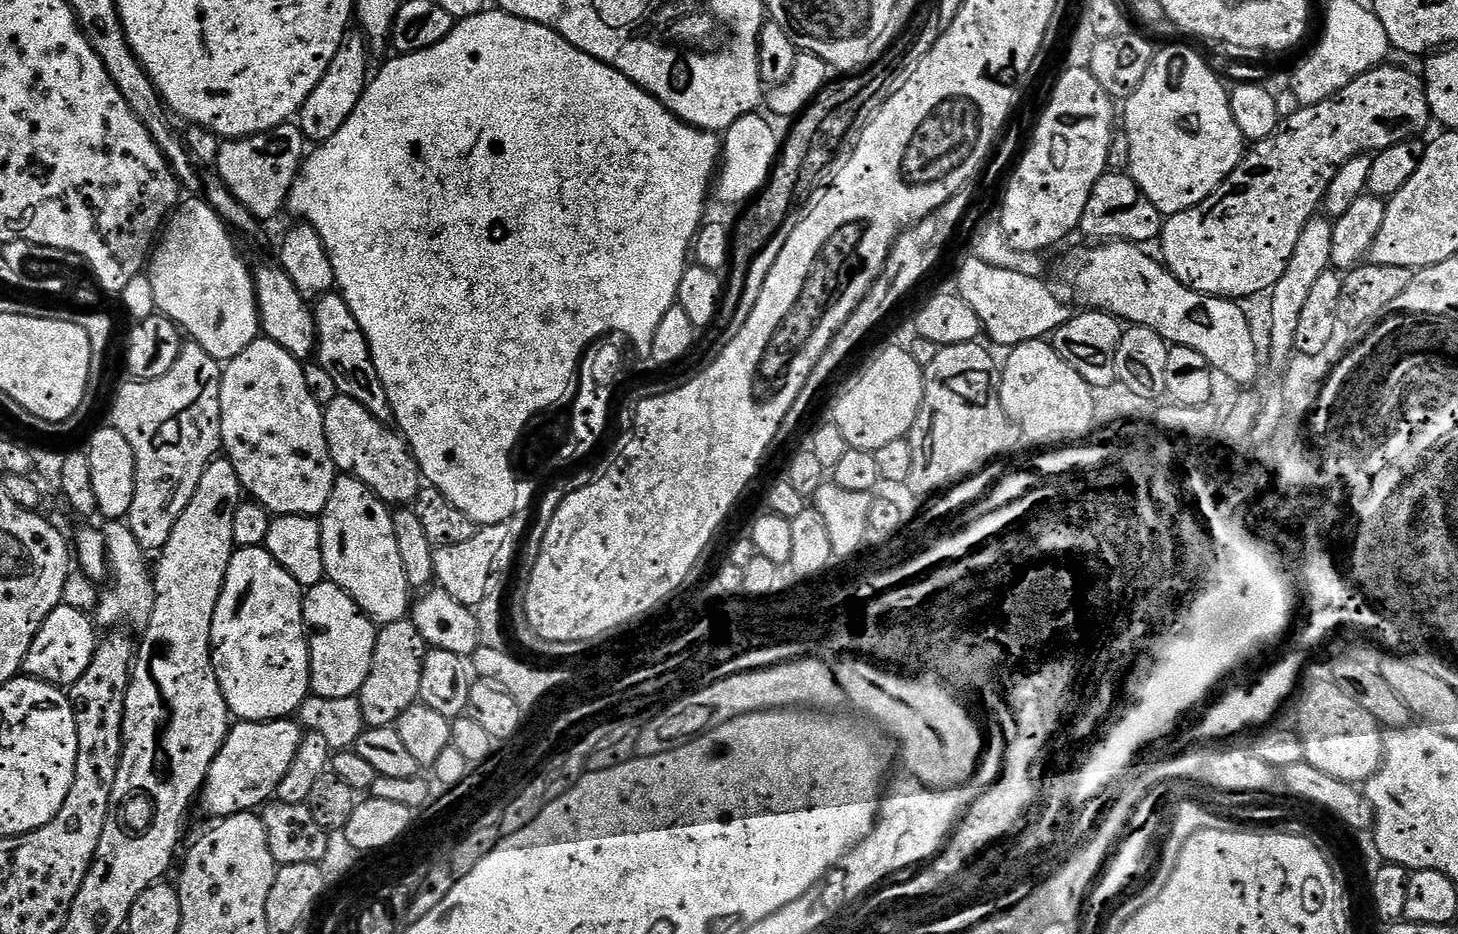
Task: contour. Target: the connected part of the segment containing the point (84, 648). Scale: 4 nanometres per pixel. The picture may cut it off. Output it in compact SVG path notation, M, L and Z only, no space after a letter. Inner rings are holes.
M62 602L48 615L34 642L30 642L23 671L36 680L44 680L65 690L71 689L72 684L78 682L78 678L82 678L82 674L86 674L86 670L92 665L98 643L96 631L97 625L85 609Z

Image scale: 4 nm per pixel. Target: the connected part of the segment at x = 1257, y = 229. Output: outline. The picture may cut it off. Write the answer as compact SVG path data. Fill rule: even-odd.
M1384 62L1377 68L1372 68L1369 72L1362 74L1358 78L1354 78L1348 86L1342 90L1338 90L1330 98L1325 101L1318 102L1317 105L1306 105L1297 107L1297 112L1292 112L1283 117L1276 133L1265 140L1257 140L1245 151L1244 159L1241 160L1235 170L1227 176L1209 196L1202 202L1198 202L1198 206L1190 206L1186 210L1182 210L1178 214L1167 217L1164 221L1163 228L1160 229L1158 237L1158 245L1160 244L1159 255L1162 257L1162 263L1165 268L1171 272L1174 278L1178 278L1178 282L1182 282L1187 288L1193 288L1196 292L1204 292L1207 296L1223 296L1231 298L1235 301L1250 294L1255 294L1260 290L1274 288L1275 284L1283 276L1283 272L1287 268L1287 264L1294 254L1294 248L1301 237L1303 227L1306 226L1313 216L1317 215L1318 209L1323 205L1324 195L1330 186L1330 182L1338 174L1338 170L1350 158L1359 156L1364 153L1375 154L1384 148L1389 148L1395 144L1401 144L1407 140L1415 140L1423 137L1423 132L1427 130L1428 124L1432 120L1432 111L1428 105L1426 98L1426 90L1424 89L1424 81L1419 75L1410 70L1400 68L1391 62Z

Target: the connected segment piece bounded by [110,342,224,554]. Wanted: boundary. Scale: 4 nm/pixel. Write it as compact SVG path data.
M188 342L181 347L178 358L162 378L153 380L129 379L116 392L116 401L112 404L111 427L117 428L130 442L130 450L134 450L136 463L136 489L134 502L130 506L126 522L130 530L134 530L134 538L149 554L159 553L170 542L170 534L174 530L174 522L186 510L190 498L194 498L194 490L198 490L198 482L202 482L202 474L210 461L217 459L221 451L220 442L220 395L222 394L221 361L215 360L202 346Z

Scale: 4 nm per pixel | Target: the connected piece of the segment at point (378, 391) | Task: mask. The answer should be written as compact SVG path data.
M336 290L328 292L315 301L314 313L316 319L315 363L320 364L322 370L326 370L326 374L330 374L330 378L334 378L334 386L339 395L354 398L354 402L366 406L366 410L370 410L370 414L374 414L384 424L391 425L394 421L394 410L390 406L390 398L386 398L386 386L382 386L382 378L378 378L378 370L374 370L374 358L370 354L366 334L362 330L362 326L358 326L358 318L354 318L344 297Z

